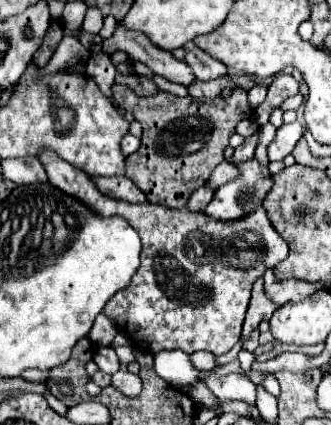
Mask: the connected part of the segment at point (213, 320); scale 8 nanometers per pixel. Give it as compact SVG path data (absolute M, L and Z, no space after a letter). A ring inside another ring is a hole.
M44 151L40 161L48 173L48 181L56 189L70 193L70 197L102 217L124 217L140 233L140 267L132 283L124 291L118 291L104 307L104 315L120 333L130 337L134 347L150 353L164 349L194 353L204 349L222 355L238 343L252 283L262 277L266 269L288 257L288 245L270 225L264 207L232 221L242 223L242 231L250 233L228 233L230 221L216 221L200 211L106 199L84 171L78 171L52 151Z

